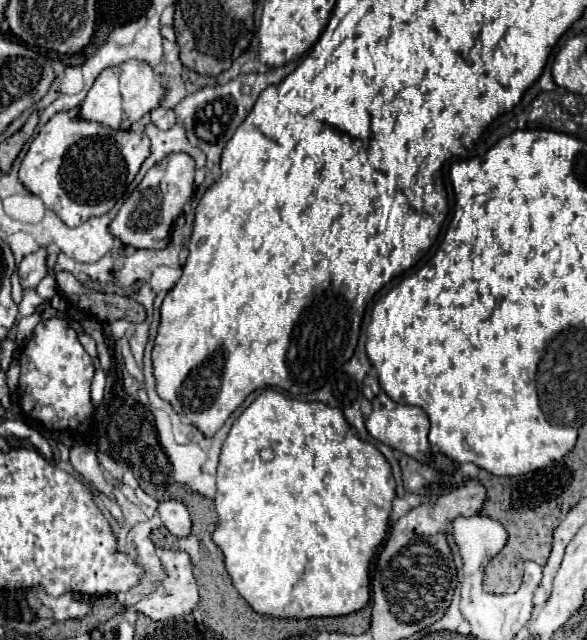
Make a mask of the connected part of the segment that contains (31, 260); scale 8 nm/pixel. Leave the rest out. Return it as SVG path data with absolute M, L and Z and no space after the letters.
M40 246L34 254L24 256L24 260L18 266L18 274L24 288L36 288L38 282L48 274L46 246Z

